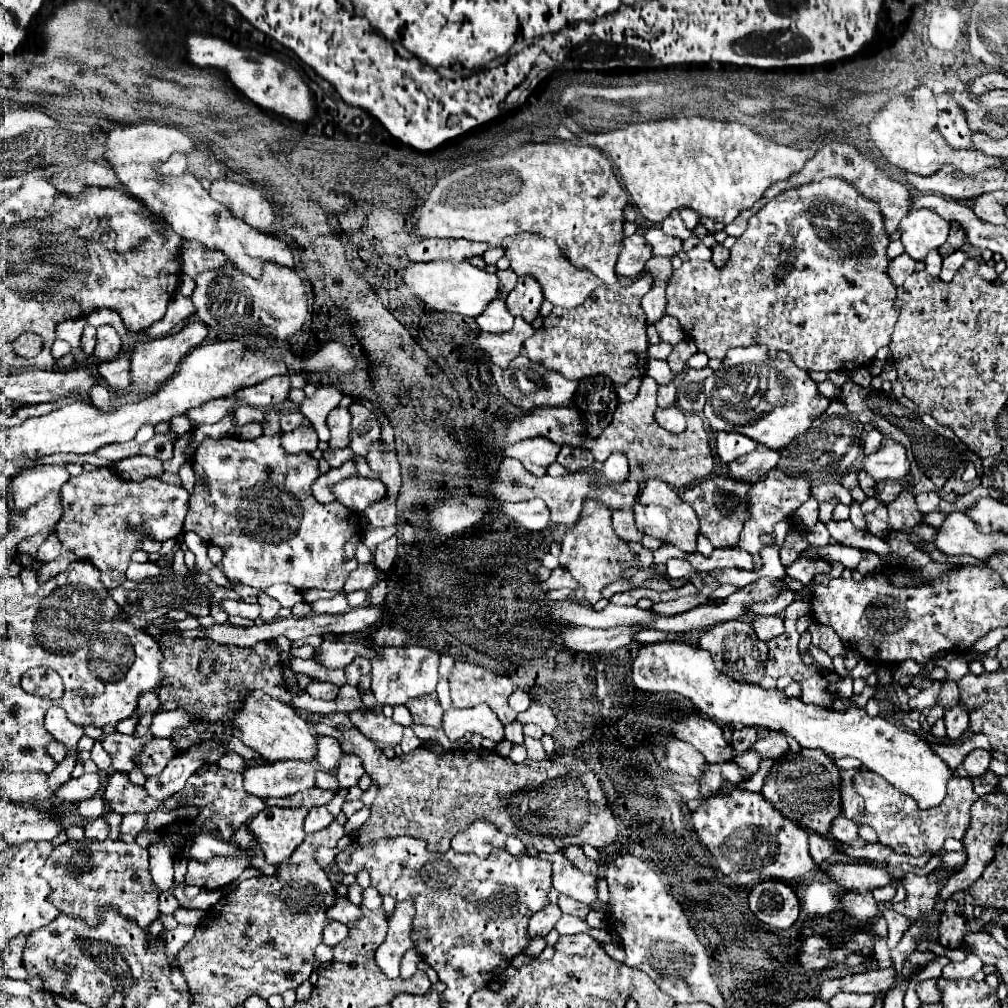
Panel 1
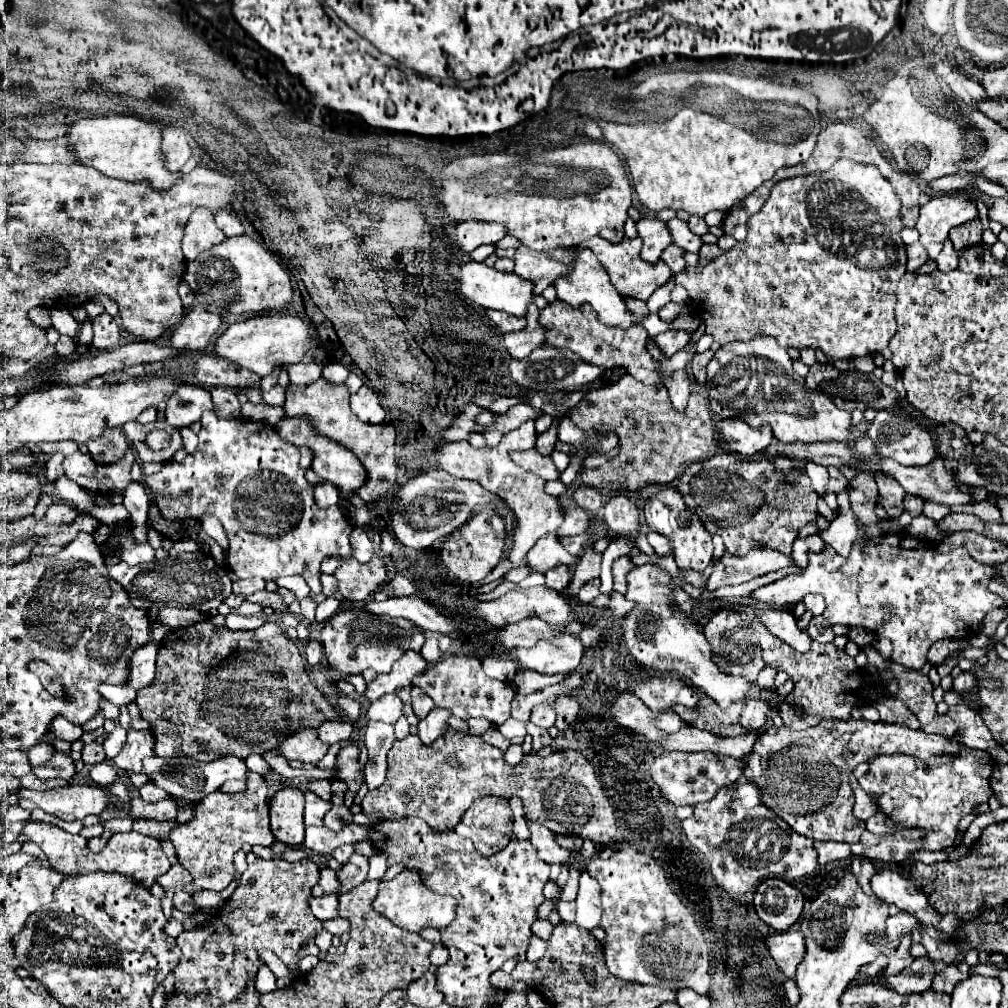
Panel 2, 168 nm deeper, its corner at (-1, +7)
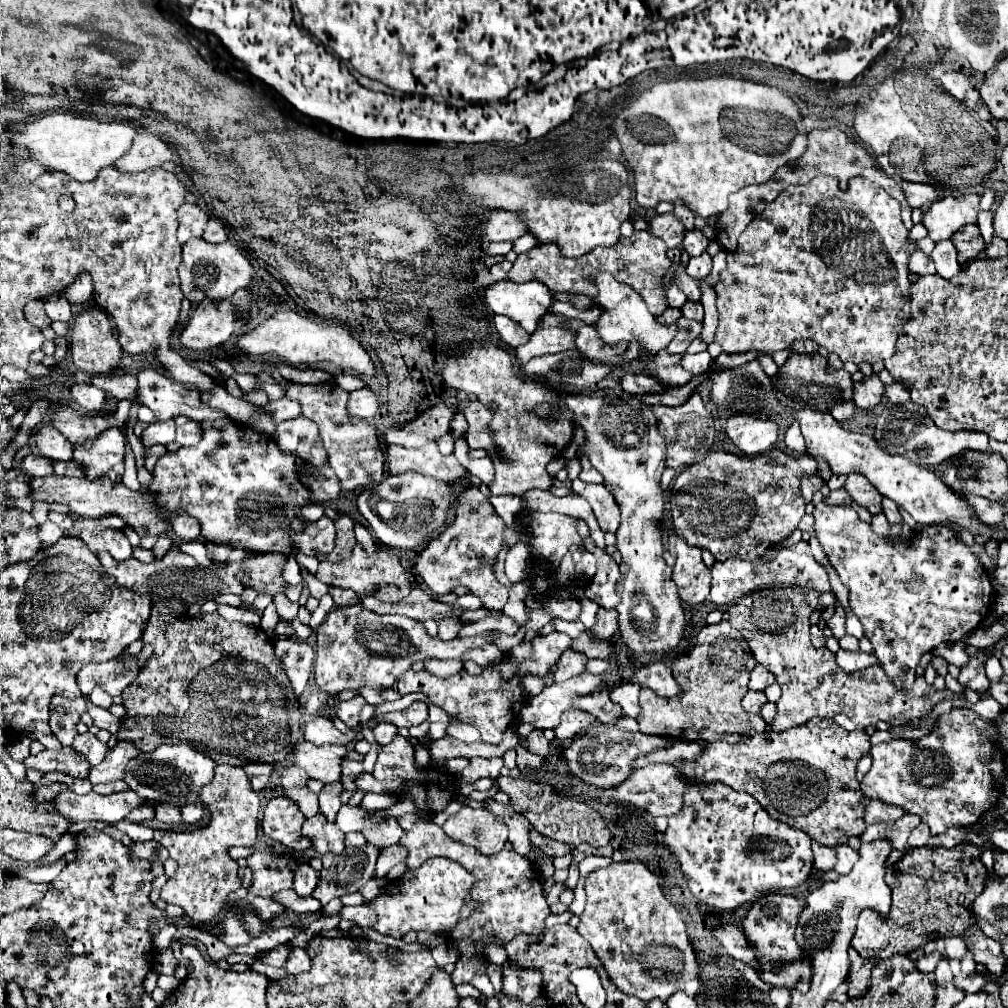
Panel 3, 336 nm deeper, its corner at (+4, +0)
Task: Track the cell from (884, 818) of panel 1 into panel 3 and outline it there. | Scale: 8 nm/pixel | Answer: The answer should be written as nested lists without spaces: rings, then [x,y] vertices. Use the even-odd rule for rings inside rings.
[[[952,709],[948,715],[940,715],[938,729],[922,739],[914,741],[890,741],[880,743],[870,749],[872,767],[860,783],[862,793],[870,799],[880,799],[884,803],[896,805],[906,813],[914,813],[930,827],[932,835],[944,833],[950,827],[970,827],[980,819],[982,813],[994,809],[1002,797],[1002,781],[1004,773],[1004,751],[990,743],[986,737],[978,733],[974,727],[974,719],[978,715],[972,709]]]

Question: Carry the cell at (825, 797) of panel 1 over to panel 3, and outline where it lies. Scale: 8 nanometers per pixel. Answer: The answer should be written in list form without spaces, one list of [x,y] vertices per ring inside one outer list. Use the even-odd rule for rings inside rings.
[[[814,717],[804,727],[792,727],[784,733],[748,733],[744,739],[740,739],[736,745],[730,745],[726,741],[716,741],[706,747],[704,755],[698,761],[678,761],[674,763],[684,771],[684,775],[690,781],[698,783],[710,783],[720,781],[730,785],[734,791],[744,791],[752,795],[772,819],[778,819],[798,831],[806,831],[812,841],[836,847],[846,845],[848,839],[858,837],[864,831],[864,819],[862,819],[862,793],[860,785],[856,781],[856,765],[860,757],[868,755],[870,751],[870,735],[864,729],[846,731],[844,727],[836,725],[832,719],[826,717]]]

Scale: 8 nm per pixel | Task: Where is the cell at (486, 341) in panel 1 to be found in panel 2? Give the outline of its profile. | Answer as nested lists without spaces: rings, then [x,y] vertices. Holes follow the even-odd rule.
[[[531,304],[527,312],[527,328],[523,332],[509,332],[505,334],[505,346],[509,354],[517,360],[527,358],[533,350],[543,348],[547,344],[545,340],[545,328],[539,324],[539,308]]]

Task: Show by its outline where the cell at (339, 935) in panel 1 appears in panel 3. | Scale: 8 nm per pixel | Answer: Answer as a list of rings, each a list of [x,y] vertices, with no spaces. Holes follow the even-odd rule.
[[[282,891],[282,893],[278,893],[278,897],[276,897],[282,905],[286,905],[288,909],[292,909],[294,913],[298,913],[298,915],[306,915],[306,913],[316,913],[316,911],[320,911],[320,903],[318,903],[318,899],[314,899],[314,897],[300,897],[300,895],[296,895],[294,891]]]

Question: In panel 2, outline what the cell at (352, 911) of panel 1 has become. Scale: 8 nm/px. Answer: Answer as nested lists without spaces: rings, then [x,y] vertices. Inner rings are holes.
[[[325,866],[325,868],[321,868],[321,872],[319,872],[319,882],[311,888],[311,892],[313,892],[315,896],[323,896],[323,894],[327,894],[327,892],[337,892],[337,888],[339,888],[339,880],[337,880],[335,872]]]

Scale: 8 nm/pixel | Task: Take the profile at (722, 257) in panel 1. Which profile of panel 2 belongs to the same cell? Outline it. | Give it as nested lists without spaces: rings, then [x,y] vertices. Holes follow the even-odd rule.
[[[705,244],[703,248],[701,248],[701,252],[699,252],[699,262],[701,264],[707,264],[707,262],[713,262],[717,256],[721,256],[723,254],[723,250],[719,248],[719,246],[715,246],[715,244]]]

